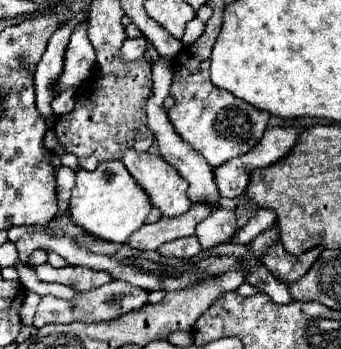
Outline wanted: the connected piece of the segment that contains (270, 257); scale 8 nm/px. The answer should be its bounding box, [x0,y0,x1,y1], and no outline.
[263,242,323,282]

